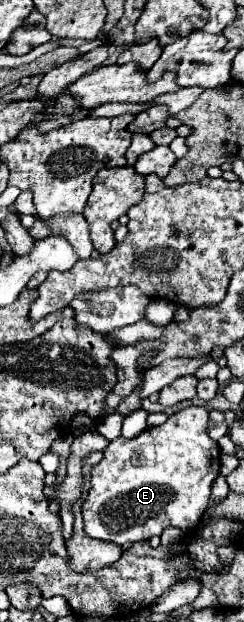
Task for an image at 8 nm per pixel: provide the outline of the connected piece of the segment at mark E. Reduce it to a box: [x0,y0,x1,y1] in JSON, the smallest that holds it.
[83,406,219,546]

